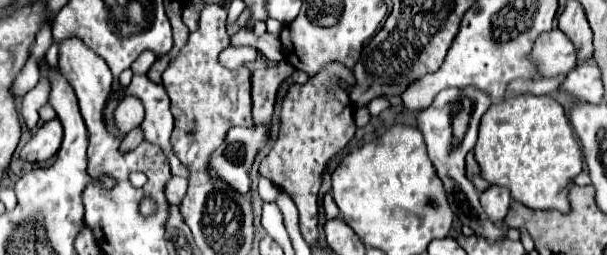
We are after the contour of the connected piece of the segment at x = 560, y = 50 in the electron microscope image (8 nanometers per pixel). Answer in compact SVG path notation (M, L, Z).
M559 29L541 33L529 53L529 59L537 67L537 75L545 79L567 75L577 65L575 47Z

